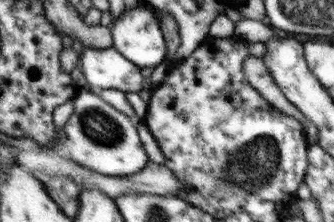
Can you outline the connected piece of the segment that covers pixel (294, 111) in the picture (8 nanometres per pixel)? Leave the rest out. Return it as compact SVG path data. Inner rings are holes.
M250 55L243 64L246 80L275 108L294 117L301 125L306 123L306 117L296 108L274 82L273 76L261 58Z

